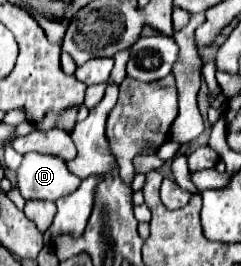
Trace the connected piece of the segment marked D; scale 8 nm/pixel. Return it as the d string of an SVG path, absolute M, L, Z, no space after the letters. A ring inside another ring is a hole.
M28 152L16 174L16 184L26 200L58 200L80 186L80 178L72 174L66 160L54 154Z

